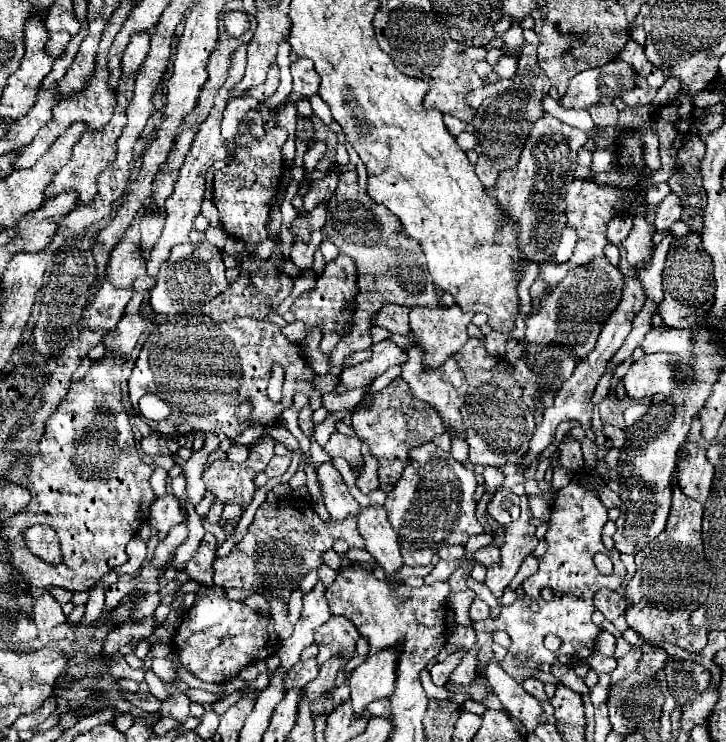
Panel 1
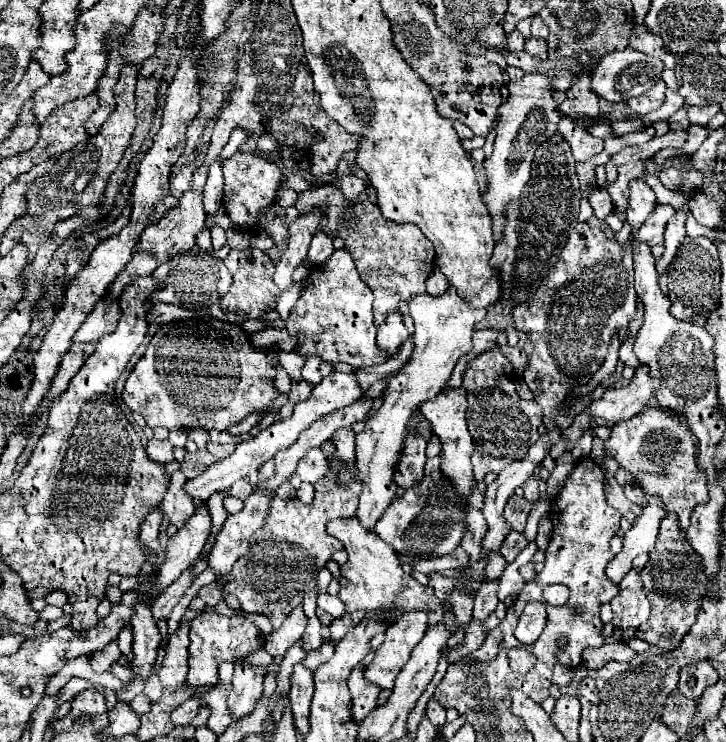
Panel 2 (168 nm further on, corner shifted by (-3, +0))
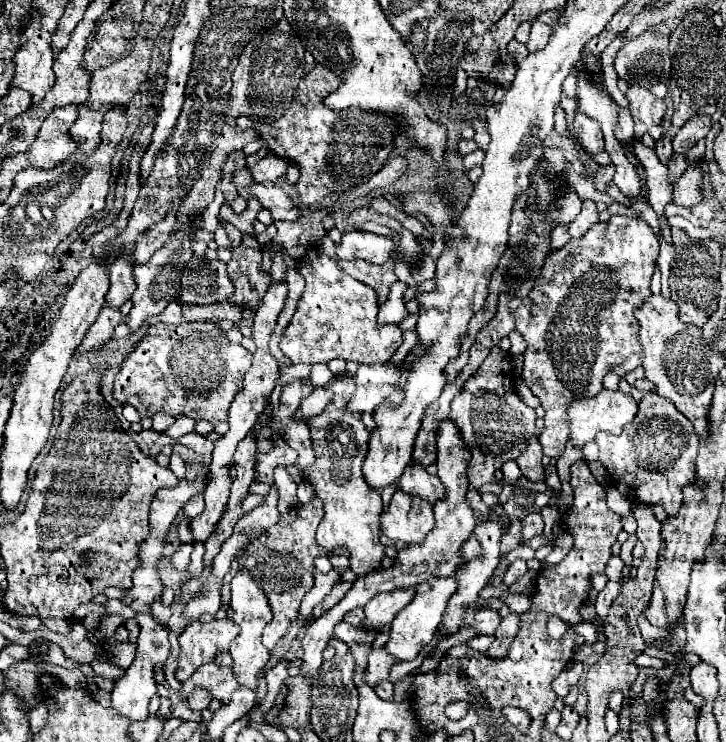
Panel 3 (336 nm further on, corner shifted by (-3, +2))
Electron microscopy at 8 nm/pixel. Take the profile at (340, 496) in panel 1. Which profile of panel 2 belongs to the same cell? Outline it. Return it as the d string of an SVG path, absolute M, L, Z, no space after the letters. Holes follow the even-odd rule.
M311 448L311 452L307 452L307 456L303 460L299 460L299 468L297 468L297 474L301 476L303 482L319 482L325 472L329 470L329 464L327 464L327 458L323 456L321 448Z

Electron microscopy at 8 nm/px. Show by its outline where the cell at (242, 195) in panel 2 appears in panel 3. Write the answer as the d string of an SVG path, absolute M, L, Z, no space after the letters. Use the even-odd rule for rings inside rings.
M267 154L255 166L247 166L247 168L255 182L267 182L271 178L281 178L287 172L287 166L289 166L289 162L285 158Z

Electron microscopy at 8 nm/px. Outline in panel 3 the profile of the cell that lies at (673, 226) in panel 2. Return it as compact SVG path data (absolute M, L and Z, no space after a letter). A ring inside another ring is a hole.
M699 164L691 166L689 172L683 172L677 184L673 184L673 204L683 206L683 208L693 208L701 202L701 170Z

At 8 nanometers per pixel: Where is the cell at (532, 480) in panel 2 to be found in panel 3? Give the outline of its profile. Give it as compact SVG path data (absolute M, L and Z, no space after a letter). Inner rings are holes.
M533 436L529 446L525 448L525 452L517 458L517 464L523 472L523 476L529 480L529 482L541 482L543 480L543 466L541 466L541 458L543 458L543 452L541 452L541 444L539 440Z

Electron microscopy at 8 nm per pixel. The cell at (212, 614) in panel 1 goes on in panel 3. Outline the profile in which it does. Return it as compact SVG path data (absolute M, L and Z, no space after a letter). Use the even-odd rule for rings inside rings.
M227 617L205 624L191 622L179 636L181 654L177 680L185 682L199 666L213 662L219 652L229 652L230 642L239 632L239 626Z

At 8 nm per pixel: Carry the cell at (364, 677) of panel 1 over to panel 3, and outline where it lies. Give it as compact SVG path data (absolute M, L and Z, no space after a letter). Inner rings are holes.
M431 578L417 586L415 598L395 616L389 632L389 642L385 644L385 652L393 654L395 662L407 662L413 660L425 644L429 644L435 636L435 630L439 626L439 618L447 606L447 598L455 592L455 580L453 578Z

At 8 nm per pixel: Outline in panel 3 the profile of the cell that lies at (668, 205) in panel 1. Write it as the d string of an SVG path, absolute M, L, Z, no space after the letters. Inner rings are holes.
M611 216L609 222L599 222L587 230L581 238L571 238L561 250L553 250L545 268L541 268L541 278L535 288L521 300L521 306L513 310L515 328L525 338L527 350L523 360L523 382L541 400L545 408L545 430L539 436L543 454L557 460L569 438L569 416L567 410L571 402L579 398L591 398L603 388L601 380L611 366L623 364L625 358L639 352L639 320L635 320L635 308L643 298L647 298L649 280L655 270L655 260L659 256L659 236L645 220L631 220L625 216Z

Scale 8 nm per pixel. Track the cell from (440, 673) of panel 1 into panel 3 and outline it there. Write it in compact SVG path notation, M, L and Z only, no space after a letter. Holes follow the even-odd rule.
M481 610L481 612L475 614L475 620L473 620L471 628L477 628L479 634L489 634L491 636L497 630L499 622L501 622L501 618L499 618L497 610Z

